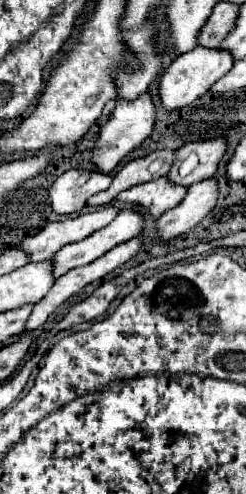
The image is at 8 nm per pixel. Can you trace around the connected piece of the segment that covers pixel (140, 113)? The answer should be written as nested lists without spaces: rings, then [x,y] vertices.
[[[149,93],[139,95],[137,99],[119,99],[117,107],[113,111],[113,115],[107,119],[107,123],[101,127],[99,131],[99,139],[101,139],[101,149],[93,153],[93,163],[97,165],[99,171],[103,173],[111,173],[117,163],[135,147],[139,147],[153,131],[155,127],[155,119],[157,119],[157,111],[153,105],[153,99]]]

